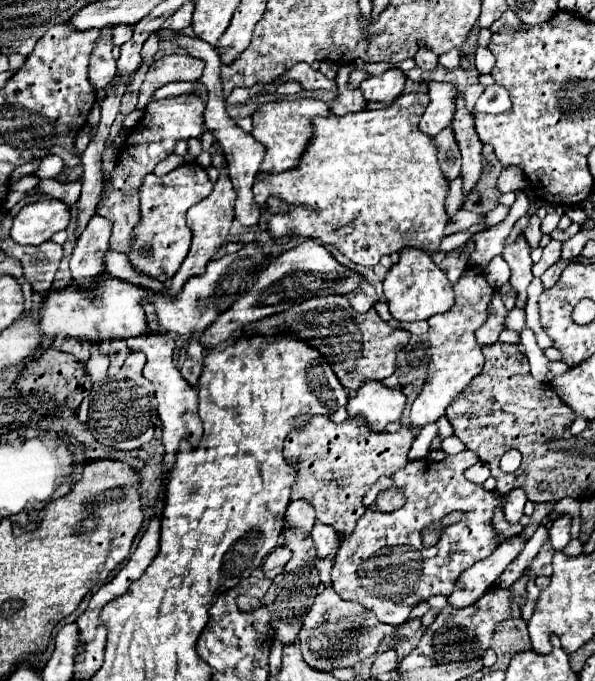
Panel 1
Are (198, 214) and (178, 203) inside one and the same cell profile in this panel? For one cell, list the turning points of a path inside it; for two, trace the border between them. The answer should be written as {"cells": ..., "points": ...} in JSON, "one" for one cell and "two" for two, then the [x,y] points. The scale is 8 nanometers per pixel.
{"cells":"two","points":[[166,286],[170,284],[174,274],[180,269],[190,249],[192,233],[185,219],[187,211],[194,204],[210,195],[213,184]]}

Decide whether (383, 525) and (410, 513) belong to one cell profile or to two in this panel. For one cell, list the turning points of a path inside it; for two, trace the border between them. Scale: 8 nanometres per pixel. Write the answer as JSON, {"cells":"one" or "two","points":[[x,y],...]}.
{"cells":"one","points":[[397,518]]}

